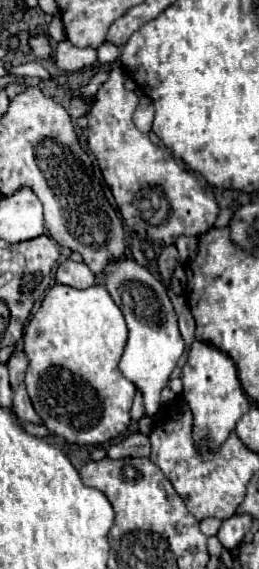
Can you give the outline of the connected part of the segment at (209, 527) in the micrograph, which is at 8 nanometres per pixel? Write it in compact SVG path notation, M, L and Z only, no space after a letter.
M205 518L205 520L201 520L201 532L205 536L215 536L219 532L219 528L221 528L221 520L219 518Z

